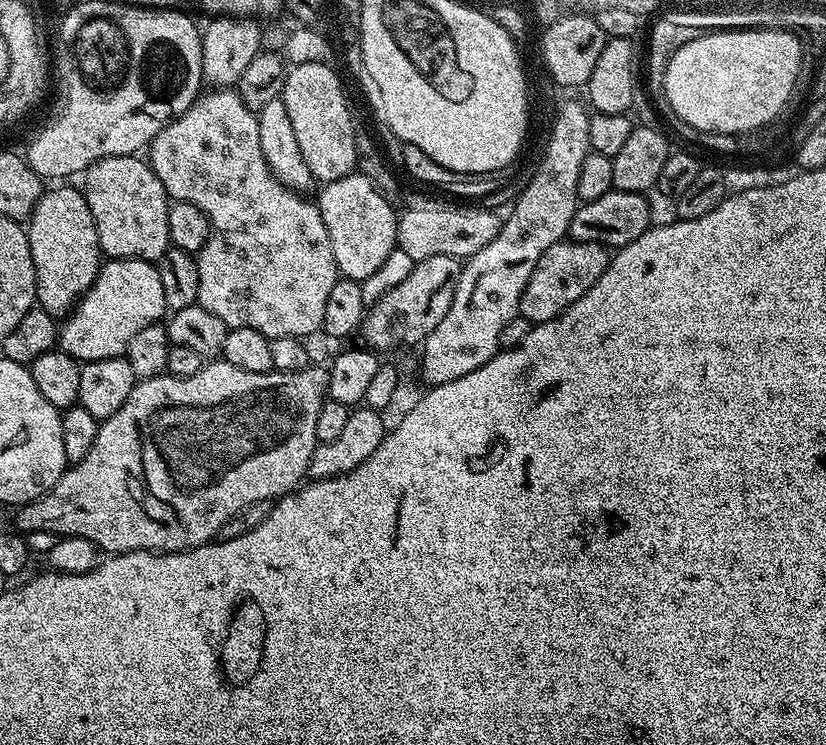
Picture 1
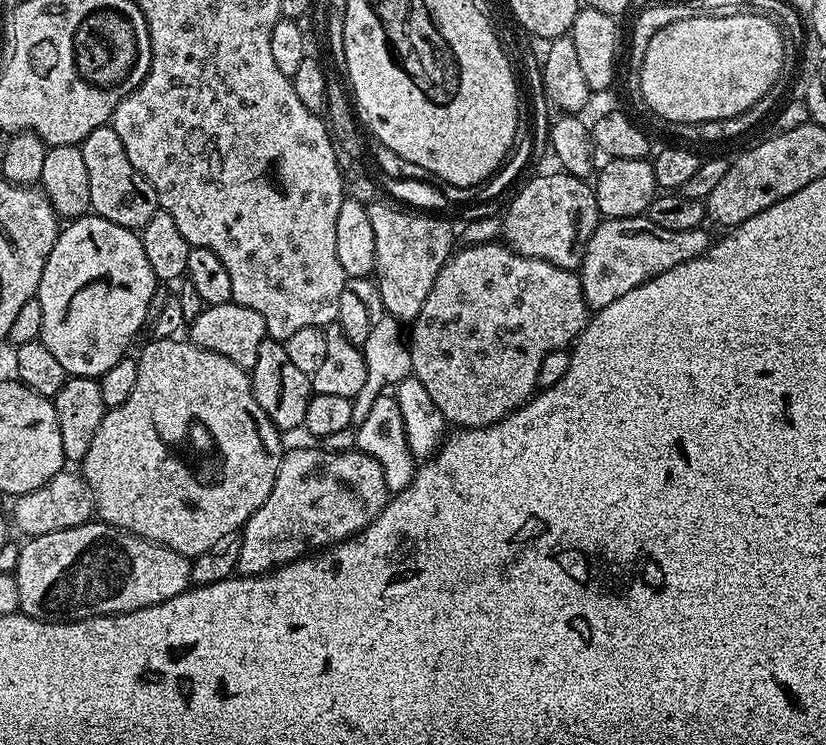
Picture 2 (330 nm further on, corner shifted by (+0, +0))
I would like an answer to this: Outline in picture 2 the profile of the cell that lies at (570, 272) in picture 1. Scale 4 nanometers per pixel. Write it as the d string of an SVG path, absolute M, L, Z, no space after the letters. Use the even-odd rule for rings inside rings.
M647 215L634 218L614 218L613 220L601 219L600 225L588 239L588 245L584 247L584 257L578 269L582 294L589 309L599 310L610 306L610 302L622 298L622 294L630 294L630 290L642 286L650 278L662 274L682 262L690 262L694 258L698 258L710 247L710 239L708 240L704 231L703 227L694 230L665 230L663 226L658 226L658 222L649 220Z

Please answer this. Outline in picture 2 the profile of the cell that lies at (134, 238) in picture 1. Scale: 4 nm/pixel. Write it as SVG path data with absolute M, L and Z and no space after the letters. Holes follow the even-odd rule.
M111 123L103 124L98 130L90 130L79 147L90 178L91 211L123 228L144 228L158 210L156 191L142 174L138 174L138 170L134 170L130 158L126 158L126 146L122 146L122 138L118 138Z

